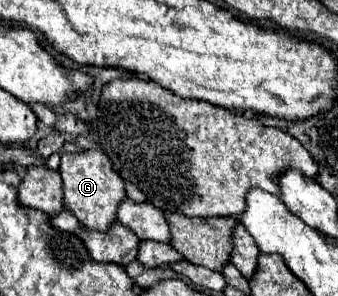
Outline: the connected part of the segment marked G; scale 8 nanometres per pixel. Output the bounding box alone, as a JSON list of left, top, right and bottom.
[60,150,126,230]

